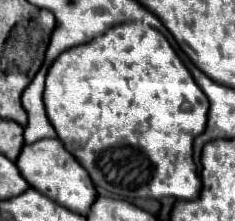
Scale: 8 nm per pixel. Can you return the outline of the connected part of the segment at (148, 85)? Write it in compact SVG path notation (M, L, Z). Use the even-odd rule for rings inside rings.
M121 23L93 41L61 53L49 67L43 101L47 117L65 149L85 165L93 183L109 195L159 201L165 197L199 197L201 179L193 163L193 141L205 131L209 101L169 41L157 29L143 23Z

